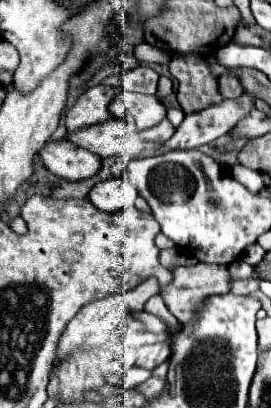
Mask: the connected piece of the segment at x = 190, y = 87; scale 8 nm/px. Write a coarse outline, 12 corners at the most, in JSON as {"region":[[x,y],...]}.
{"region":[[172,54],[184,114],[222,102],[218,78],[196,54]]}

